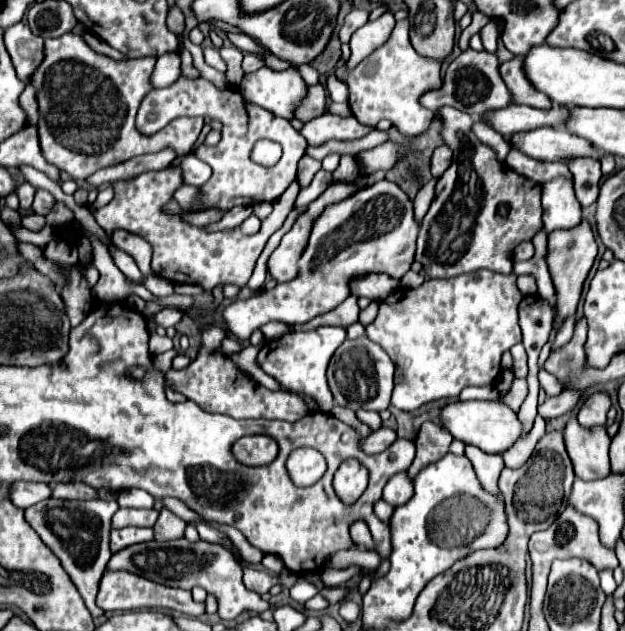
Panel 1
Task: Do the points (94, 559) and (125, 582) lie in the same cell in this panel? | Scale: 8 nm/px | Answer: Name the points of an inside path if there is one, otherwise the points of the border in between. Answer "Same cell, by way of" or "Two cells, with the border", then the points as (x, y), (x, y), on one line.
Two cells, with the border (101, 612), (99, 610), (99, 607), (96, 605), (95, 600), (96, 595), (99, 591), (99, 584), (102, 575), (104, 574), (104, 571), (107, 568)

